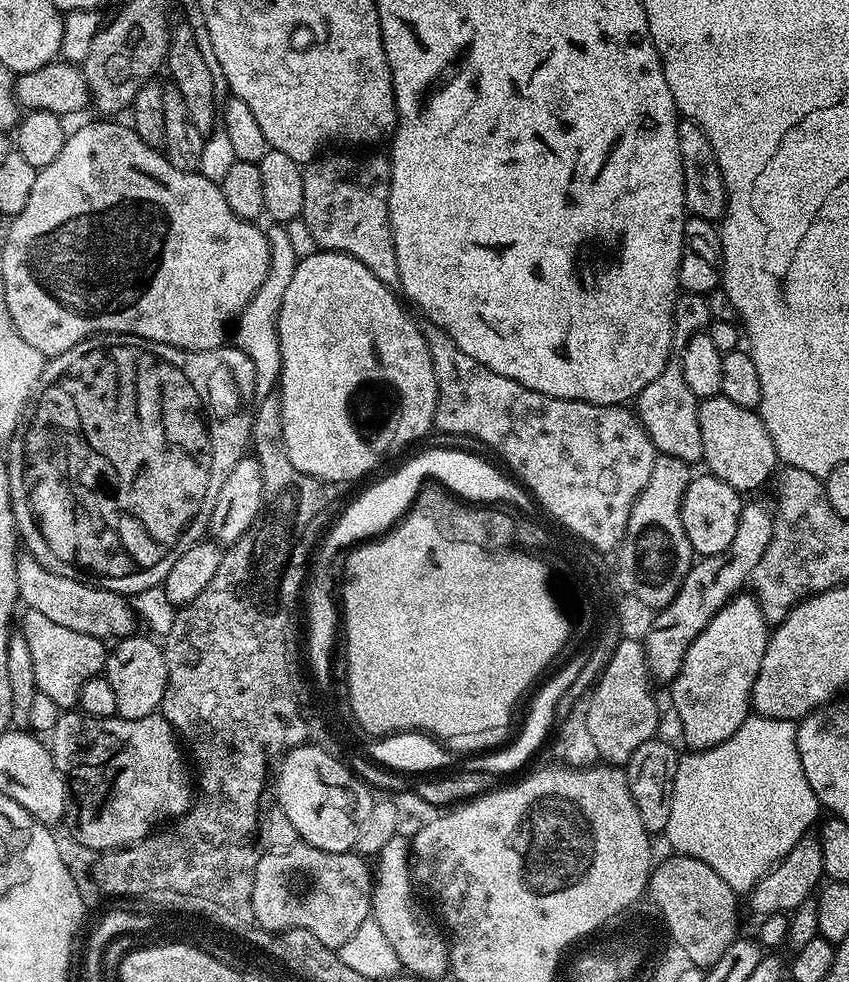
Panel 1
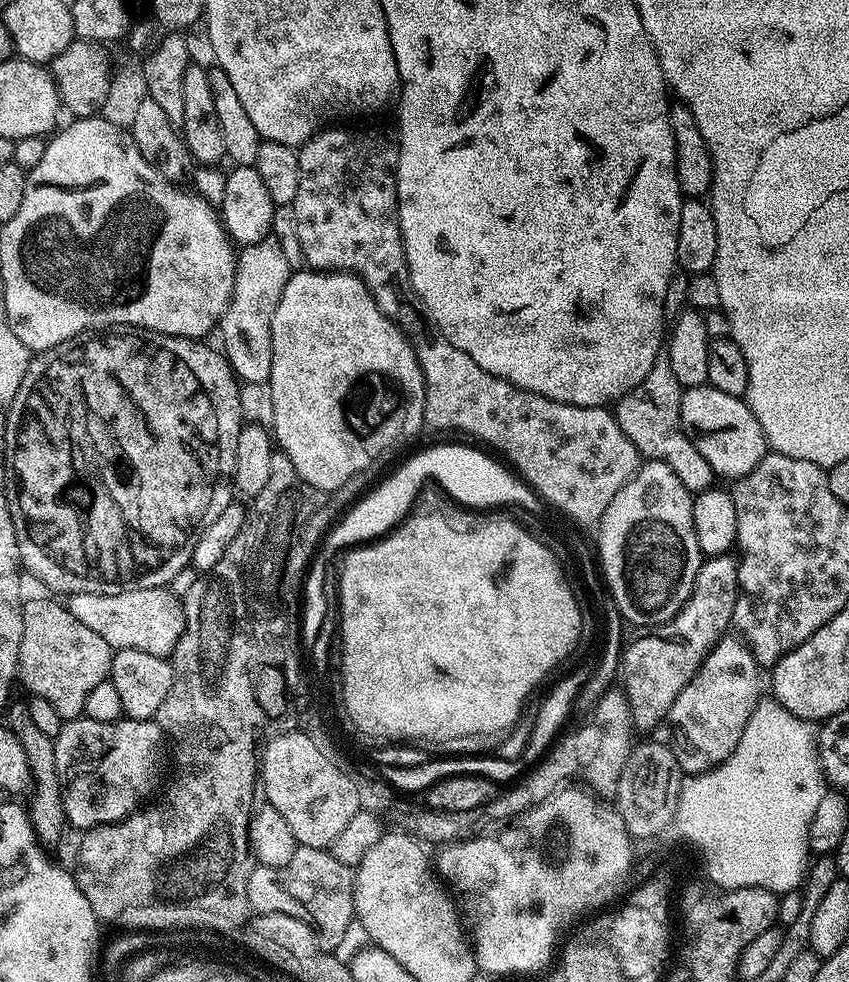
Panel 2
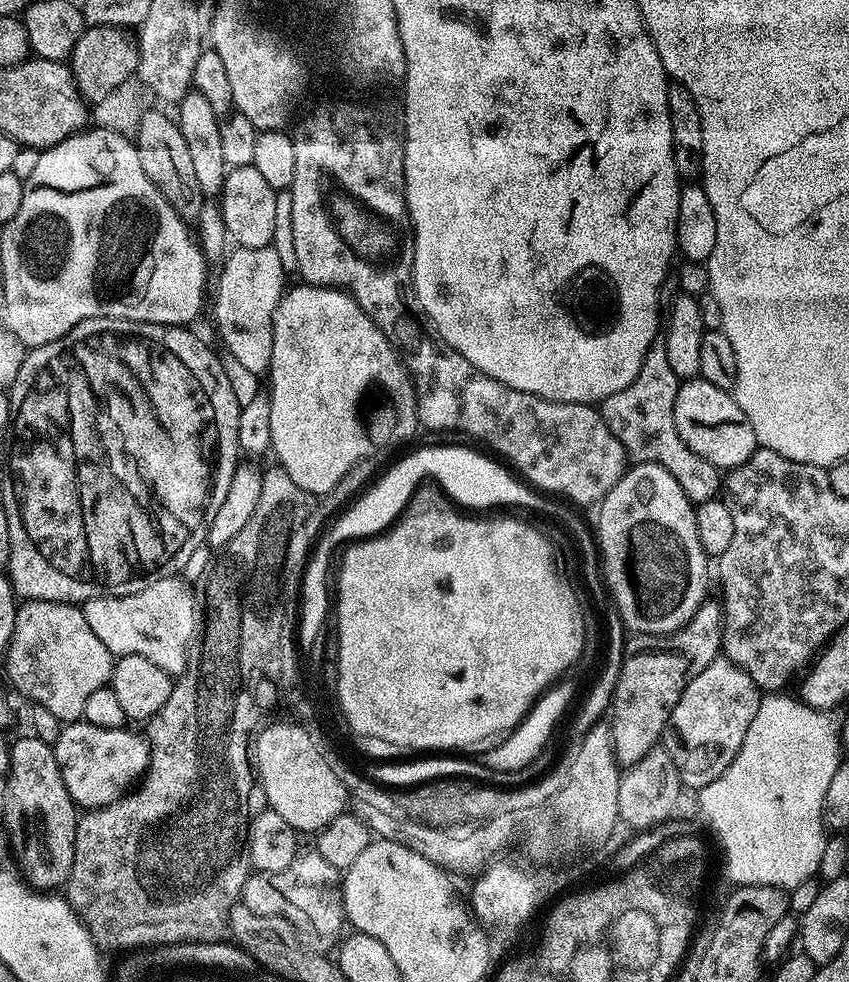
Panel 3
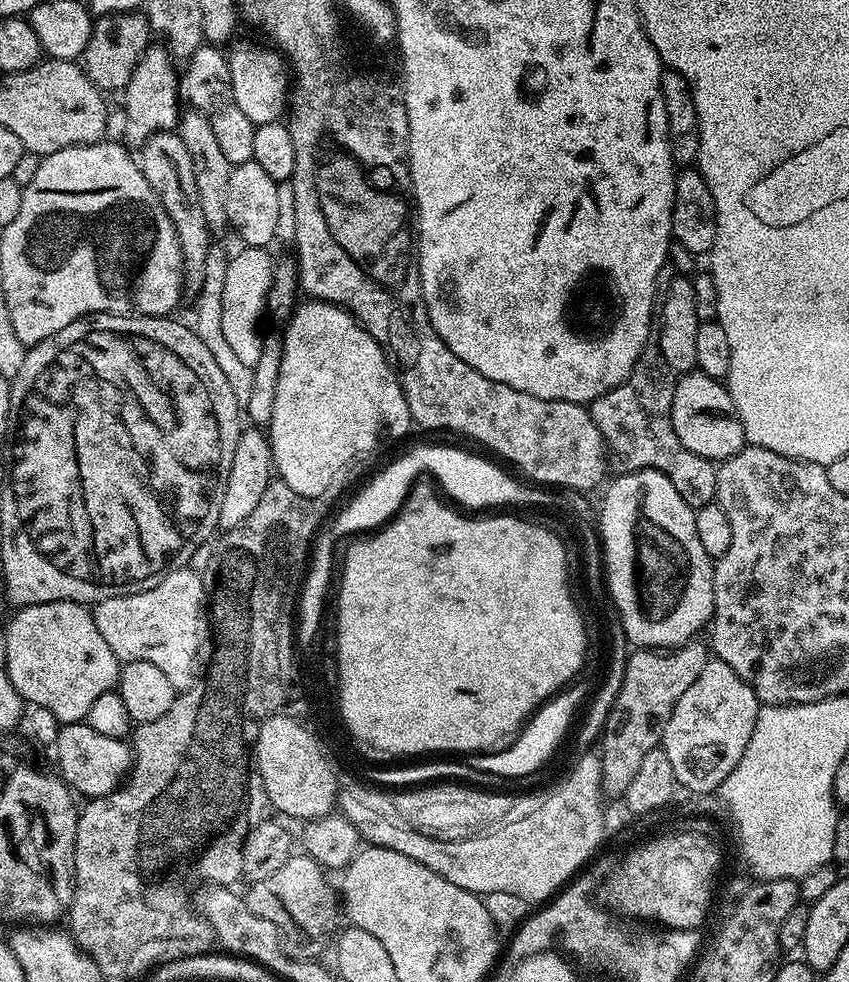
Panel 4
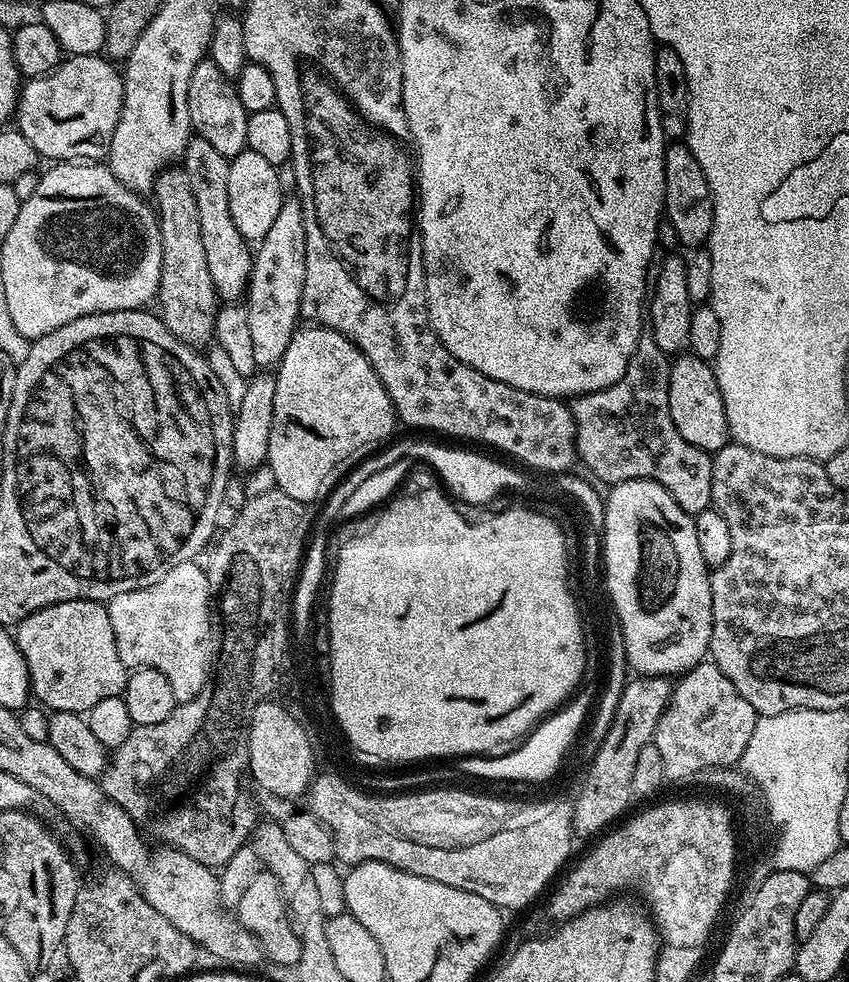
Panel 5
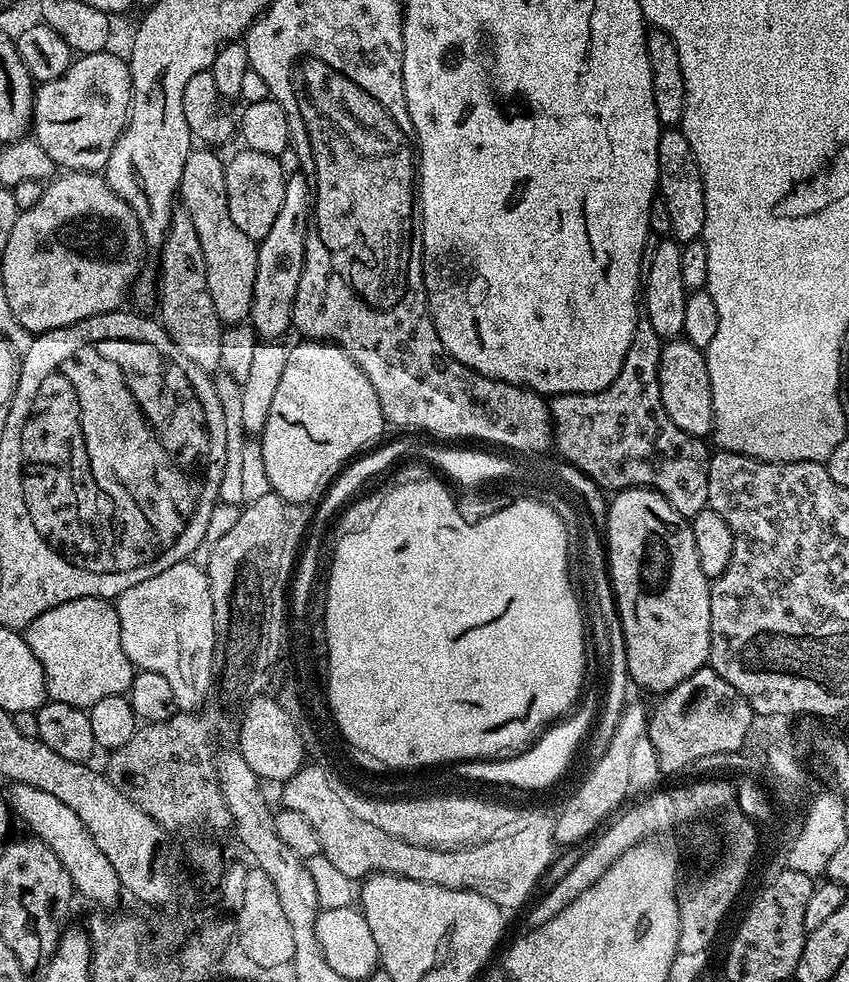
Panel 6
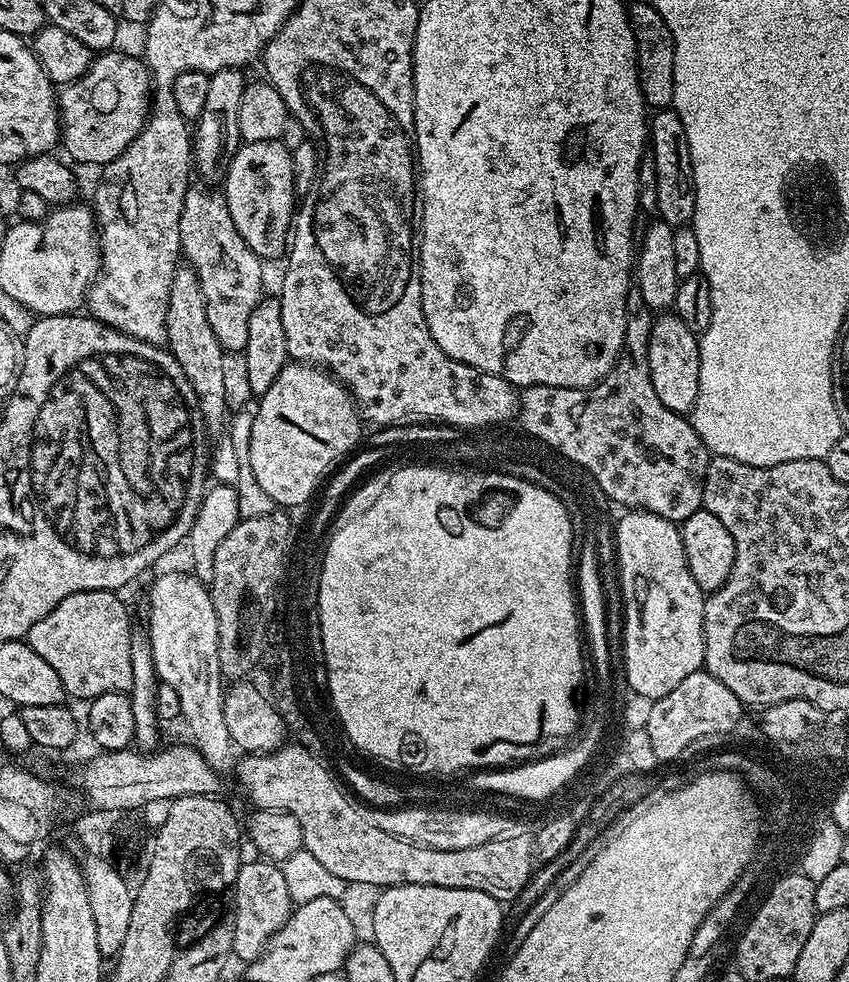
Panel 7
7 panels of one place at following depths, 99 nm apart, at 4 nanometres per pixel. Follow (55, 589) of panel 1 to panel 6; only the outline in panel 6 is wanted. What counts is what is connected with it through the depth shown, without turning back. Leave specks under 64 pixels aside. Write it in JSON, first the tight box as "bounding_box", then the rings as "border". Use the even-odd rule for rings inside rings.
{"bounding_box":[115,562,214,712],"border":[[[185,562],[130,586],[115,597],[116,613],[122,626],[122,650],[137,668],[162,674],[174,690],[174,702],[181,712],[203,709],[214,688],[211,678],[213,657],[213,609],[209,574],[199,563]]]}

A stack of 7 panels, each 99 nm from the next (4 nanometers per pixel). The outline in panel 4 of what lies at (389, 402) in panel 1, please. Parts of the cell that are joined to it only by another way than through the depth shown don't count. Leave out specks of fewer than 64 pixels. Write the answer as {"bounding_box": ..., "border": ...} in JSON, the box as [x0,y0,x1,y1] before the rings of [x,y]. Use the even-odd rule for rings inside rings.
{"bounding_box":[266,298,414,498],"border":[[[311,298],[305,299],[303,302],[297,303],[296,308],[292,312],[292,316],[289,317],[286,323],[286,327],[282,332],[282,339],[284,345],[282,346],[282,366],[278,370],[278,390],[276,391],[276,415],[271,424],[267,425],[266,432],[272,441],[272,462],[275,468],[275,471],[278,473],[279,479],[286,482],[286,486],[290,486],[290,490],[295,490],[298,494],[307,496],[309,498],[313,497],[322,497],[324,492],[331,486],[331,483],[334,482],[333,475],[337,473],[339,469],[342,468],[346,462],[350,461],[350,458],[354,457],[354,454],[363,454],[366,450],[371,450],[374,447],[381,447],[383,436],[388,440],[396,440],[399,436],[404,436],[408,432],[408,427],[413,427],[414,421],[412,415],[410,414],[410,406],[406,406],[406,394],[402,390],[400,385],[400,380],[396,376],[396,369],[393,368],[392,364],[388,360],[388,355],[382,350],[382,346],[377,340],[371,336],[368,331],[365,330],[363,324],[352,315],[351,312],[346,311],[344,308],[339,308],[336,304],[328,304],[325,300],[314,300]]]}

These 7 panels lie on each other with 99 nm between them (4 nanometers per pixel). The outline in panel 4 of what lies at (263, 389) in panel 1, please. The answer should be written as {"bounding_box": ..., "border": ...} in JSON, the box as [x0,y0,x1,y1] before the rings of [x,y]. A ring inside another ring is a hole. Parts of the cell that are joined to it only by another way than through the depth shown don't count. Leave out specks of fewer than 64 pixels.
{"bounding_box":[222,247,274,368],"border":[[[241,247],[241,252],[231,257],[226,266],[226,286],[223,287],[222,297],[222,327],[223,336],[231,350],[243,365],[255,368],[256,363],[262,358],[264,353],[264,336],[260,332],[260,319],[264,320],[267,309],[267,296],[270,294],[274,261],[272,262],[271,251],[268,248]]]}

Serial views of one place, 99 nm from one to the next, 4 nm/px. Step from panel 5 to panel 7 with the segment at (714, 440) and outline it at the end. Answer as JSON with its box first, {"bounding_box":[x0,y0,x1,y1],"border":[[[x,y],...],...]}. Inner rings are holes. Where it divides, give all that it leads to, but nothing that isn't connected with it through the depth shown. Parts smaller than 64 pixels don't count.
{"bounding_box":[648,314,700,414],"border":[[[660,314],[655,319],[651,321],[652,329],[648,339],[650,382],[654,382],[654,390],[662,406],[681,414],[691,413],[698,398],[700,342],[697,333],[686,330],[686,322],[674,314]]]}

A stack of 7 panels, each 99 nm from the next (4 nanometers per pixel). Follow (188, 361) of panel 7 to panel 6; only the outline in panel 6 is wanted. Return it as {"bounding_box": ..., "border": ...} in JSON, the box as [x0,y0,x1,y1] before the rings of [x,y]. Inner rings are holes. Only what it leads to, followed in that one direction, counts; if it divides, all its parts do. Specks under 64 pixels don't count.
{"bounding_box":[158,206,224,374],"border":[[[182,206],[177,207],[173,211],[170,218],[170,226],[168,233],[164,236],[163,244],[159,245],[160,252],[160,284],[158,280],[158,296],[160,292],[160,316],[159,323],[163,324],[164,329],[168,331],[168,337],[174,342],[174,346],[178,346],[178,350],[182,350],[182,354],[186,354],[186,358],[190,358],[190,362],[194,362],[194,366],[198,366],[202,371],[212,374],[220,368],[220,359],[222,358],[222,334],[224,328],[222,322],[218,318],[218,314],[214,310],[214,298],[210,298],[210,290],[206,286],[206,258],[202,258],[202,242],[198,242],[198,230],[194,230],[194,218]]]}

